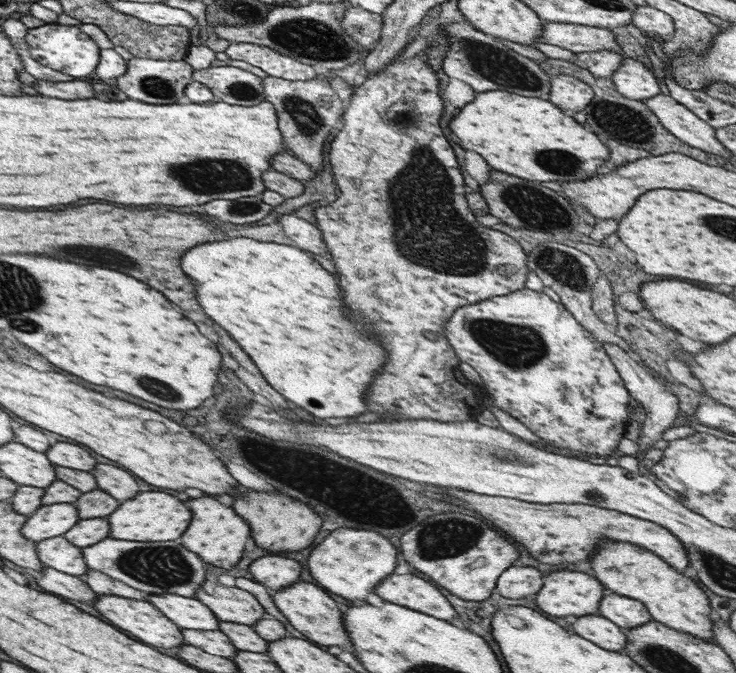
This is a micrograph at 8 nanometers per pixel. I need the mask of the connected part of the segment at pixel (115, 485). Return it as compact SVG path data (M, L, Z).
M96 464L91 473L96 476L98 488L108 492L116 500L130 500L140 492L140 484L134 480L134 476L122 468L110 464Z

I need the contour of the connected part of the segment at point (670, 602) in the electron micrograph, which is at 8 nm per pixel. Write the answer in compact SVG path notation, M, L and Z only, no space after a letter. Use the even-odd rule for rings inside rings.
M606 540L590 558L590 568L608 590L643 602L652 619L702 640L712 640L714 612L704 590L688 573L672 568L653 552L630 542Z

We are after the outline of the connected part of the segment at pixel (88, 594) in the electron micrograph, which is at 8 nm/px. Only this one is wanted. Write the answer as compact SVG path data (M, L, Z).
M44 566L42 570L33 572L36 584L56 596L80 600L88 604L93 604L93 600L98 596L79 576L64 574L54 568Z

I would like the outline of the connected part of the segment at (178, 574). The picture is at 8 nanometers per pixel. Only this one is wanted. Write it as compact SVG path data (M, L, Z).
M108 537L81 549L88 567L146 594L196 596L197 588L205 582L202 557L176 542L130 542Z

